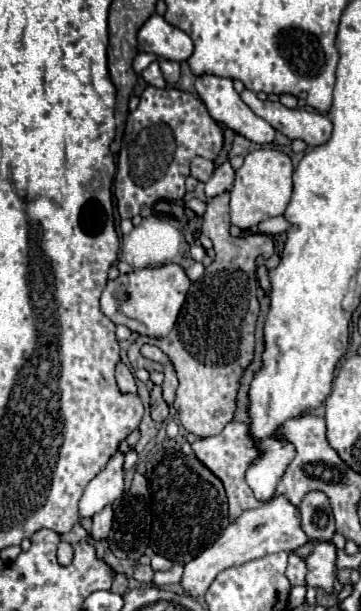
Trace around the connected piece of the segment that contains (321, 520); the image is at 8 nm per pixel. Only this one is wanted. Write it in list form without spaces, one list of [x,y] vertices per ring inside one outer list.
[[[308,492],[300,504],[300,514],[302,514],[302,530],[306,532],[310,542],[296,548],[294,554],[304,560],[308,554],[312,554],[316,544],[330,542],[336,530],[330,502],[326,500],[326,496],[322,496],[322,492]]]

